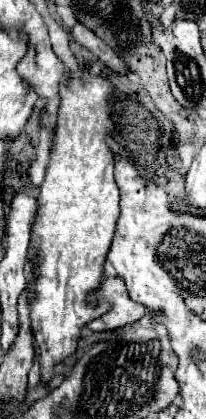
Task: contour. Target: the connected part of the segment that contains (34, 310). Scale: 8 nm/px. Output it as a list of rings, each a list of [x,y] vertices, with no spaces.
[[[81,72],[79,76],[71,76],[69,84],[59,90],[61,106],[57,132],[53,140],[51,160],[45,174],[45,182],[39,186],[39,212],[33,224],[33,246],[31,252],[41,252],[41,262],[37,268],[37,276],[29,280],[27,290],[33,290],[37,296],[31,304],[31,326],[35,340],[41,348],[41,380],[49,382],[53,378],[53,366],[63,358],[71,356],[77,348],[81,328],[105,314],[109,310],[107,302],[89,304],[87,294],[101,284],[103,262],[107,250],[111,246],[111,238],[115,232],[115,224],[119,218],[119,188],[113,180],[113,154],[105,144],[105,134],[113,130],[107,96],[111,94],[113,84],[101,76],[91,76],[89,72]]]

